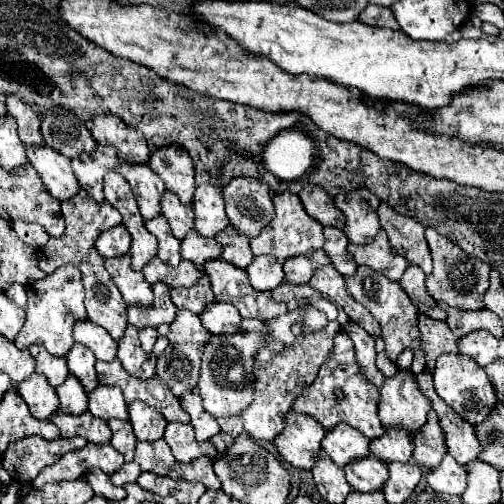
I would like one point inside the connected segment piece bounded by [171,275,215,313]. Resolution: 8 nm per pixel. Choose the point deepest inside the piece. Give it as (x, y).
(194, 299)

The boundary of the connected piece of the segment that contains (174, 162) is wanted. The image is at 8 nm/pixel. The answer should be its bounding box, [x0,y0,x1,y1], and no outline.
[149,145,195,203]

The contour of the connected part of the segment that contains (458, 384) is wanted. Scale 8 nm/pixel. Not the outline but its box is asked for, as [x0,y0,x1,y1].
[433,353,497,425]

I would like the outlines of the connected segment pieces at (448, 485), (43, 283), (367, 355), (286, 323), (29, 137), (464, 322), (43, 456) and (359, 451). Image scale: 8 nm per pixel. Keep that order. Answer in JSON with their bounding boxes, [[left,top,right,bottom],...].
[[427,453,467,495],[15,263,87,357],[343,321,387,387],[199,309,328,419],[5,95,45,147],[441,303,503,339],[1,437,87,483],[321,423,371,467]]

